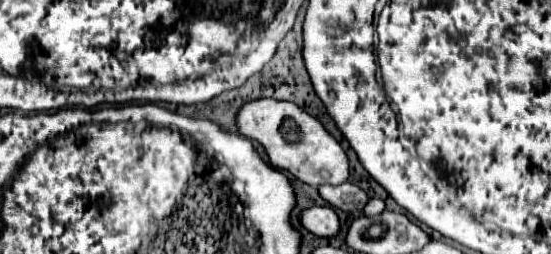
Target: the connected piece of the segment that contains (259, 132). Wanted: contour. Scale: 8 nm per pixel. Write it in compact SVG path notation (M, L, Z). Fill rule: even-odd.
M272 98L246 102L236 114L236 126L242 136L256 140L266 150L272 166L288 170L310 186L342 184L348 180L348 158L342 146L316 118L306 114L294 102L280 102Z

